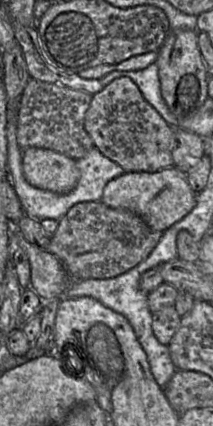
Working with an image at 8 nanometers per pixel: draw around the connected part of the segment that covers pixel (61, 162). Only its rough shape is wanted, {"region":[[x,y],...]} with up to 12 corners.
{"region":[[49,149],[22,151],[27,182],[66,194],[78,184],[76,160]]}

